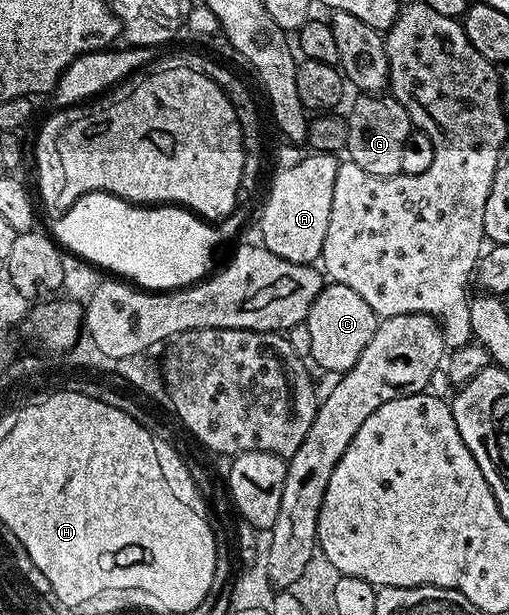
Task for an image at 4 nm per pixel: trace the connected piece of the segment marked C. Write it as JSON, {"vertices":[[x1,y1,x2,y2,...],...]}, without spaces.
{"vertices":[[326,283,315,298,308,316,303,323,311,330,311,360,332,374,340,374,351,370,355,362,359,362,359,354,363,354,363,346,371,342,371,334,375,334,379,317,373,313,371,306,351,290,351,286]]}

